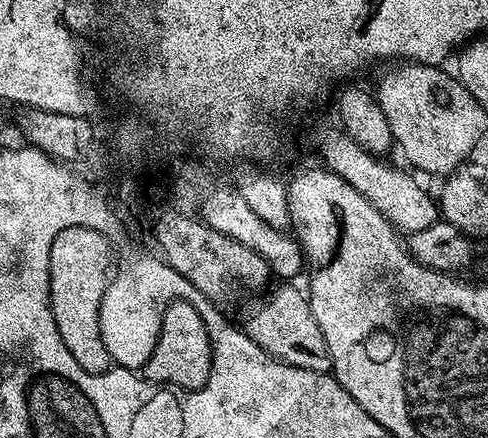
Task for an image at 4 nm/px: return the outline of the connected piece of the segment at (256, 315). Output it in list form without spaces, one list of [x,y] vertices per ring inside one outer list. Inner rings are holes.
[[[296,283],[276,284],[263,294],[265,297],[261,301],[253,303],[252,310],[242,320],[243,332],[254,339],[262,351],[282,363],[302,367],[306,371],[329,372],[332,367],[330,351],[326,347],[322,327],[318,327],[318,319],[314,319],[314,311],[310,311],[307,292],[301,286],[299,289]]]

